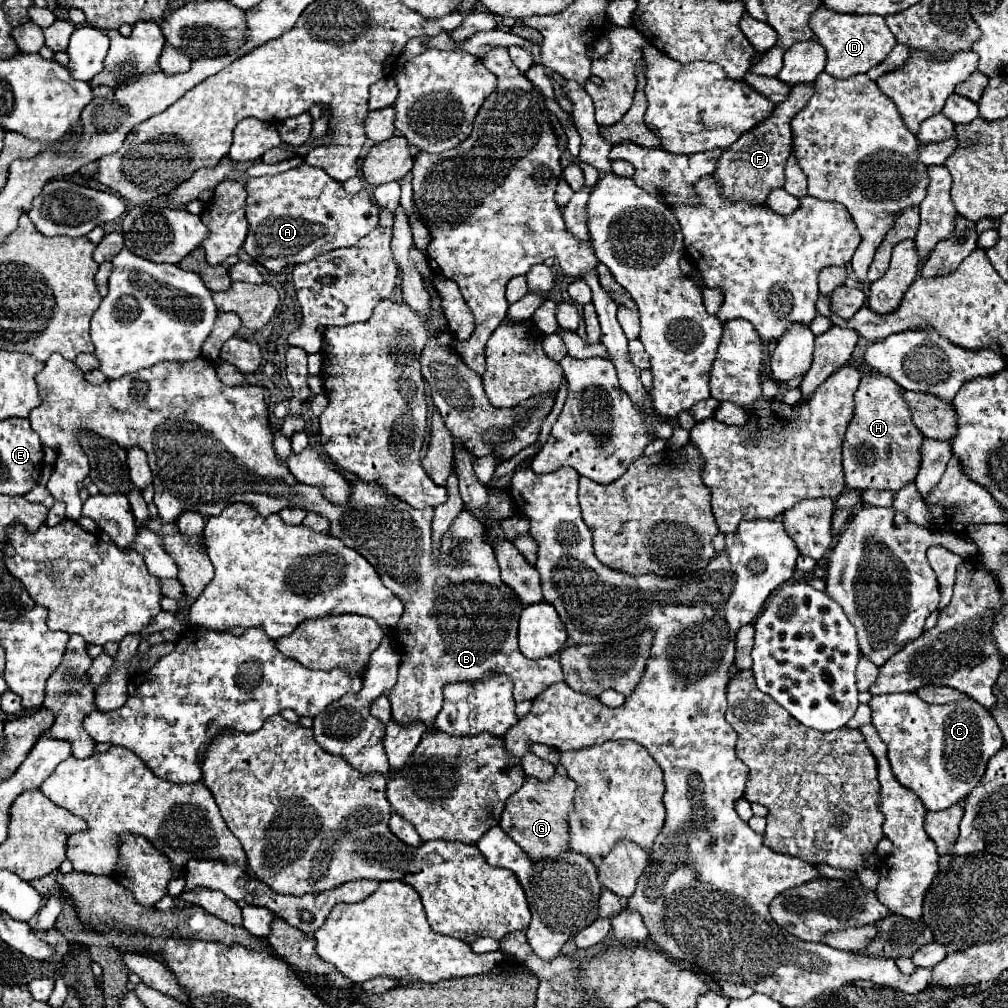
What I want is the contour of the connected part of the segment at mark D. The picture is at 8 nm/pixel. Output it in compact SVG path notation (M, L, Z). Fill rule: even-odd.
M822 6L812 14L810 28L818 36L820 44L826 50L826 56L828 56L824 72L828 72L830 76L836 76L836 78L848 78L854 74L868 72L872 66L880 64L896 44L896 38L890 32L890 28L886 26L882 16L840 14L840 12L832 12L826 6Z

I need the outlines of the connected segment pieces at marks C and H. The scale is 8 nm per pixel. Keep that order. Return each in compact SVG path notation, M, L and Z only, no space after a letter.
M882 694L870 700L872 724L888 746L896 780L914 790L928 810L956 804L982 778L988 760L1004 746L996 720L972 698L952 704L928 704L918 694Z
M864 372L854 394L856 410L844 440L844 474L850 490L900 490L916 480L920 470L922 432L914 426L902 388L888 376Z

